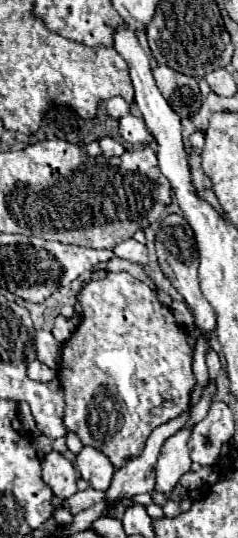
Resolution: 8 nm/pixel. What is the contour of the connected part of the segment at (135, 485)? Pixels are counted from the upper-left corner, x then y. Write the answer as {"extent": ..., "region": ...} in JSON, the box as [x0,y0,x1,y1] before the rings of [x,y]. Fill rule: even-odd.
{"extent":[101,413,189,517],"region":[[[183,413],[181,417],[159,425],[159,429],[155,429],[151,433],[151,437],[147,439],[143,453],[139,457],[127,461],[127,465],[123,469],[115,471],[113,483],[105,491],[107,505],[101,513],[101,517],[105,517],[109,513],[109,509],[115,503],[119,503],[121,499],[131,499],[139,493],[151,493],[153,491],[153,487],[155,487],[155,457],[159,457],[159,449],[165,443],[165,439],[175,435],[183,427],[187,417],[189,417],[189,413]]]}

